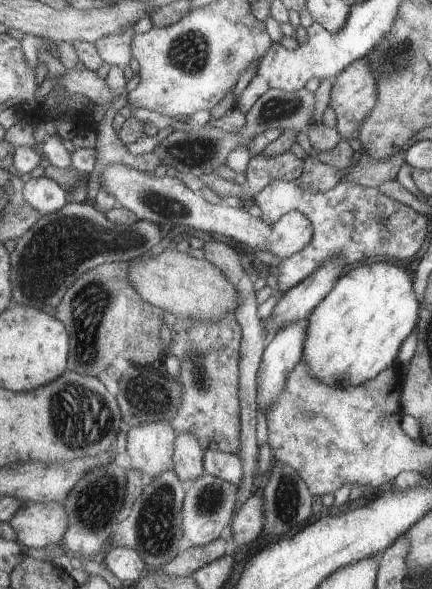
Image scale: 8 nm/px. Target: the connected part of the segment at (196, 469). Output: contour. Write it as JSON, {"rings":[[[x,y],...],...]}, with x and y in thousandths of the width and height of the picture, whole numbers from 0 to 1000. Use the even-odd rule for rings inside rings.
{"rings":[[[414,733],[410,761],[405,761],[405,784],[400,798],[414,805],[414,812],[428,822],[442,822],[451,812],[470,808],[470,771],[475,761],[461,754],[456,737],[447,733]]]}

